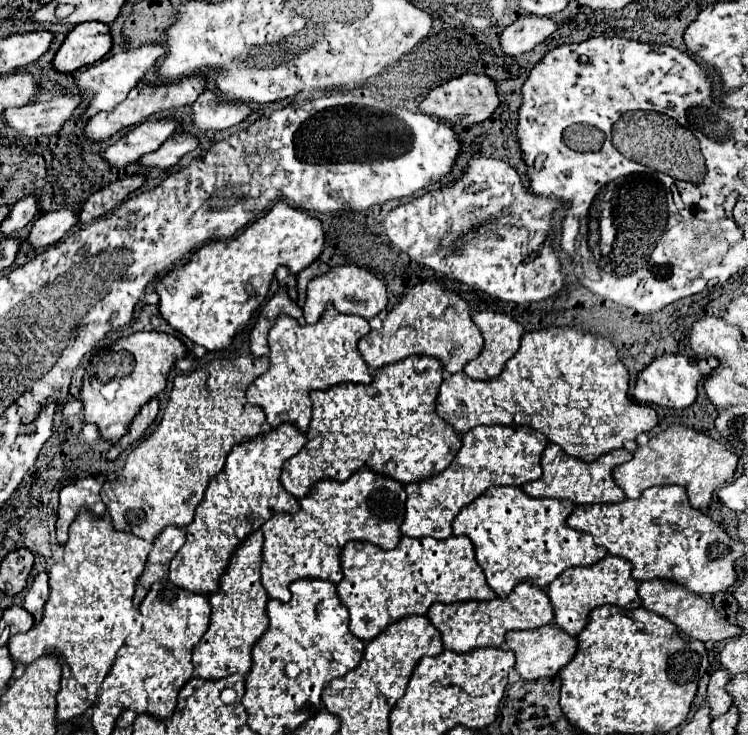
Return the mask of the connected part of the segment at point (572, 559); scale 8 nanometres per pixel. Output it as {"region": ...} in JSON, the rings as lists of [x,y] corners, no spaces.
{"region":[[[494,487],[482,493],[476,501],[466,505],[452,523],[454,535],[466,535],[476,547],[476,561],[484,569],[488,585],[496,591],[498,597],[508,597],[512,589],[524,581],[548,589],[548,585],[566,569],[588,567],[606,557],[606,549],[594,545],[592,535],[568,527],[566,519],[574,509],[574,503],[564,499],[532,499],[522,493],[520,487]]]}

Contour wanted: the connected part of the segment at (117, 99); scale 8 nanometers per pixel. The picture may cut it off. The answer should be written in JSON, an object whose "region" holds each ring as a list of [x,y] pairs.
{"region":[[[142,45],[134,51],[124,51],[124,53],[116,53],[108,59],[102,59],[100,63],[94,63],[90,65],[78,79],[76,79],[76,87],[80,91],[92,91],[92,99],[90,99],[90,105],[86,107],[86,111],[82,113],[82,121],[84,119],[90,119],[92,115],[96,115],[98,111],[106,111],[110,113],[118,103],[122,103],[128,95],[128,89],[132,89],[132,85],[136,85],[142,75],[156,63],[156,59],[164,55],[164,47],[160,45]]]}

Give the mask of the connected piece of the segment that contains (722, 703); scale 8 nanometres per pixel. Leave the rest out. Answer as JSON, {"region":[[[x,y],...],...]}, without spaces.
{"region":[[[718,669],[712,677],[710,677],[710,685],[708,685],[708,705],[710,705],[710,715],[722,715],[730,709],[732,705],[732,697],[726,691],[726,685],[730,683],[730,673],[726,669]]]}

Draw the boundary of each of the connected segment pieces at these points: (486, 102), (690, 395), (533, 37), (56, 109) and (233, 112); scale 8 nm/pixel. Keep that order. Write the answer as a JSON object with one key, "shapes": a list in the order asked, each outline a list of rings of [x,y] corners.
{"shapes":[[[[462,75],[462,77],[456,77],[440,87],[436,87],[434,91],[430,91],[426,95],[426,99],[420,103],[420,111],[428,117],[434,117],[434,119],[440,119],[442,123],[448,123],[450,125],[458,125],[458,127],[472,127],[476,123],[482,123],[486,121],[494,109],[498,107],[498,95],[496,95],[496,85],[492,79],[488,79],[486,75]]],[[[664,355],[656,357],[646,369],[640,371],[634,387],[634,399],[646,405],[660,405],[672,409],[690,407],[696,401],[696,387],[698,381],[708,377],[710,371],[718,365],[716,359],[690,359],[684,355]]],[[[526,15],[502,31],[500,47],[506,55],[522,55],[552,35],[556,27],[558,25],[548,17]]],[[[54,97],[46,103],[32,103],[24,107],[12,107],[2,113],[4,125],[26,135],[40,137],[56,133],[64,121],[78,107],[80,97]]],[[[204,91],[192,103],[192,123],[200,133],[220,131],[240,123],[250,109],[246,105],[234,105],[220,99],[214,91]]]]}

